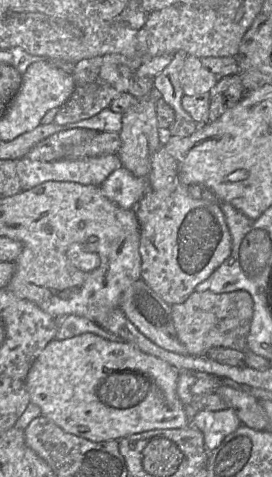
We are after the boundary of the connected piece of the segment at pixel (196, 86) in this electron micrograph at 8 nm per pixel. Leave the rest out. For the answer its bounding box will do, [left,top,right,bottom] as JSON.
[180,55,218,95]

